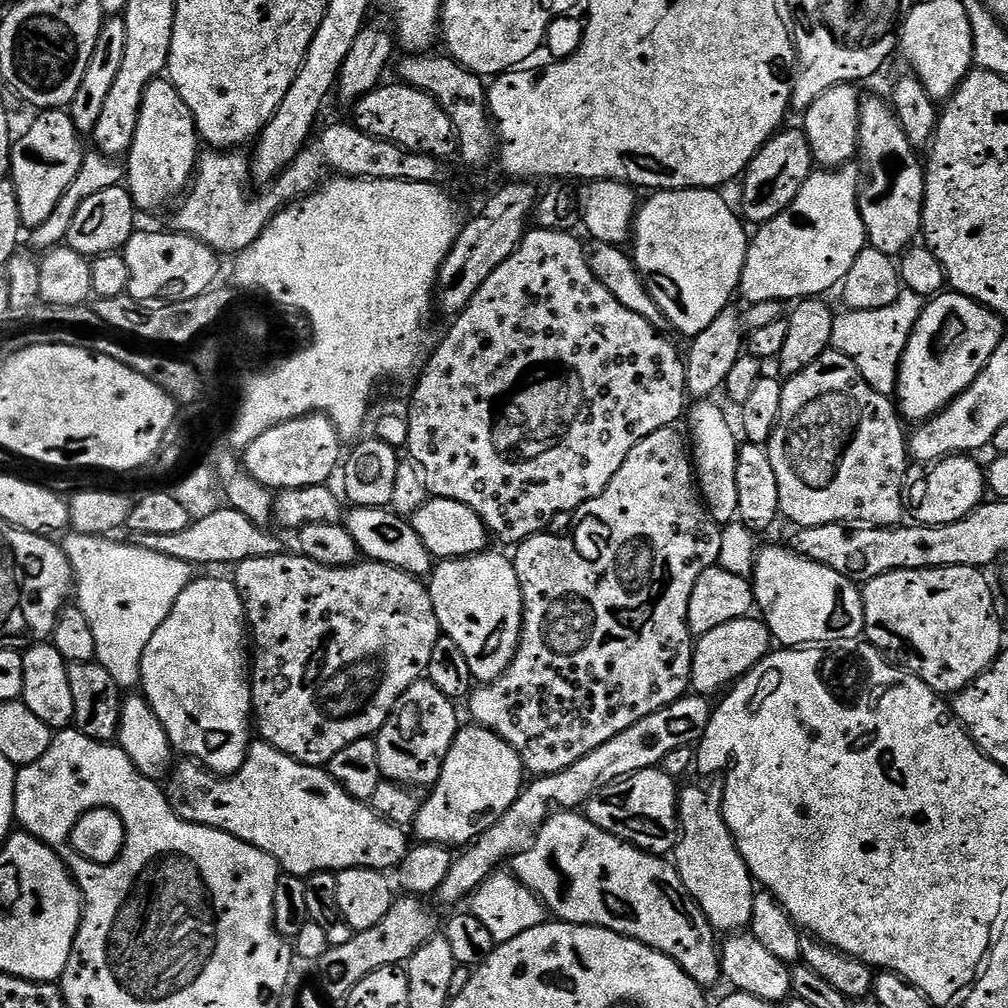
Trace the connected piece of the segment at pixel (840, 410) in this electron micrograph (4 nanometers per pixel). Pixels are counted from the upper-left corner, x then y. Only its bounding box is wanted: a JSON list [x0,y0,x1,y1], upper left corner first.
[766,350,909,529]

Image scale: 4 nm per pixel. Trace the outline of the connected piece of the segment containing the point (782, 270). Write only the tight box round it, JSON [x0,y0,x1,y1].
[739,162,868,304]

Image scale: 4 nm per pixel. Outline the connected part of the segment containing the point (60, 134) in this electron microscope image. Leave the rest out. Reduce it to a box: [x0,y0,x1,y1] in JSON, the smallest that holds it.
[10,110,86,230]

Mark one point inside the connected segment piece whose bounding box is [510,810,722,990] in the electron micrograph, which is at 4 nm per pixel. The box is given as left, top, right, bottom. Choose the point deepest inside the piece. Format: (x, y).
(584, 875)

